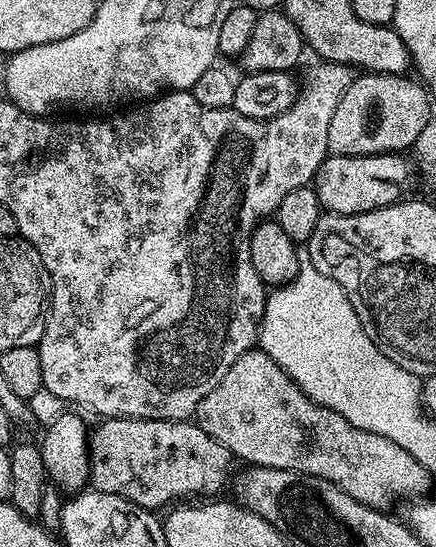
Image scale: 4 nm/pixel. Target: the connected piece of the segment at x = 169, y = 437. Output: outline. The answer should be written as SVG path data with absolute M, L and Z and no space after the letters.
M105 417L89 436L89 477L92 490L117 495L135 505L156 512L157 507L189 501L192 495L197 497L217 497L229 479L229 470L234 460L229 451L219 441L207 437L196 422L180 419L119 419Z

